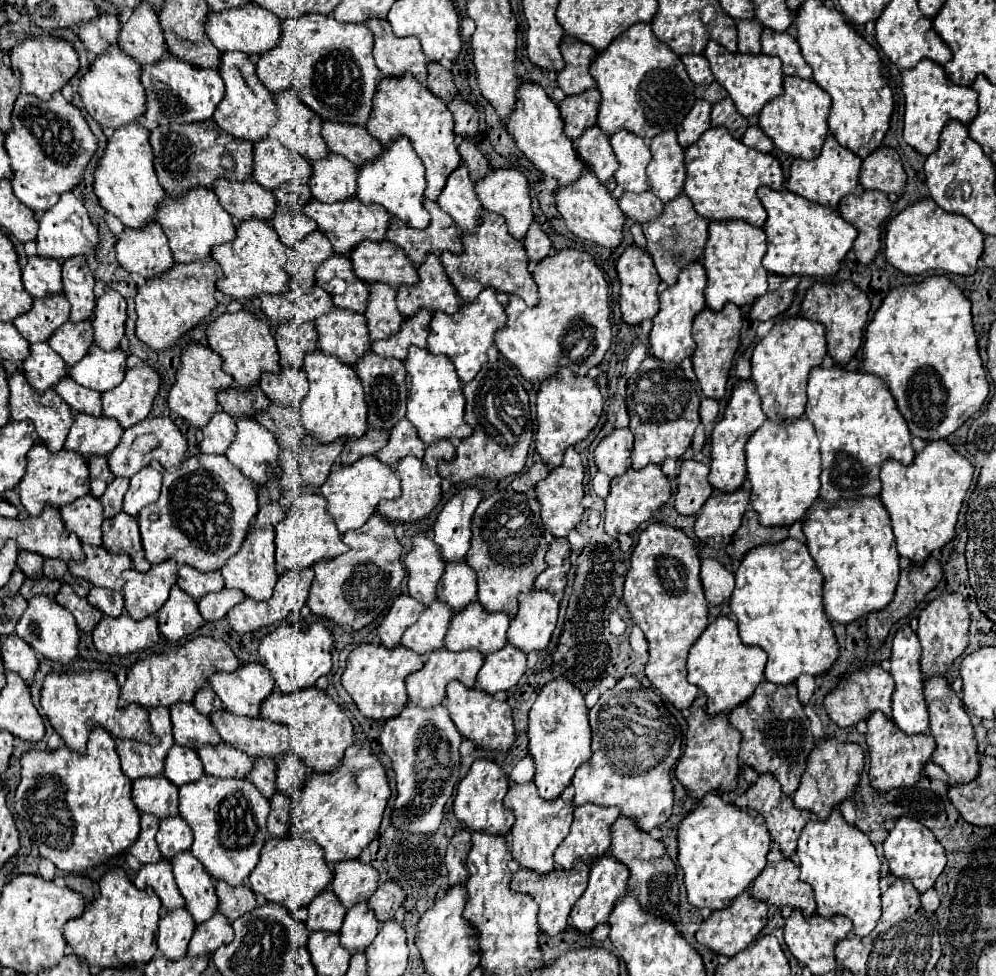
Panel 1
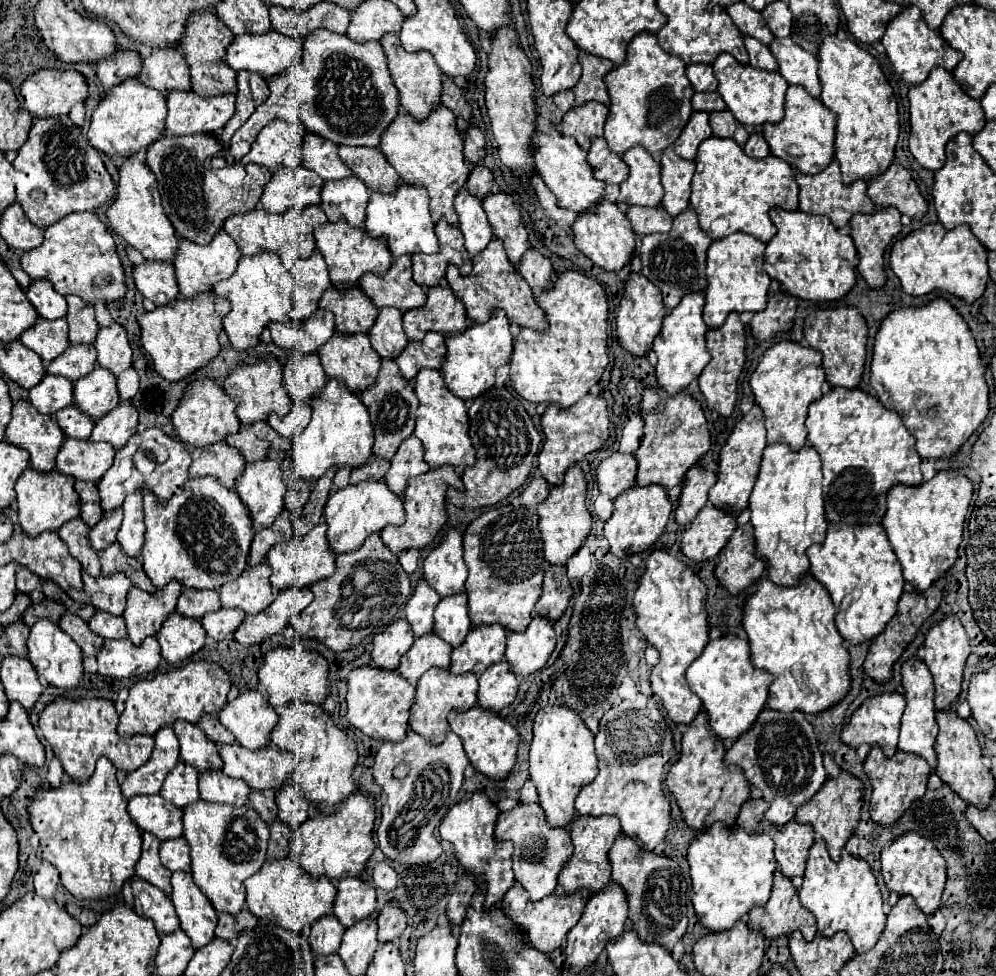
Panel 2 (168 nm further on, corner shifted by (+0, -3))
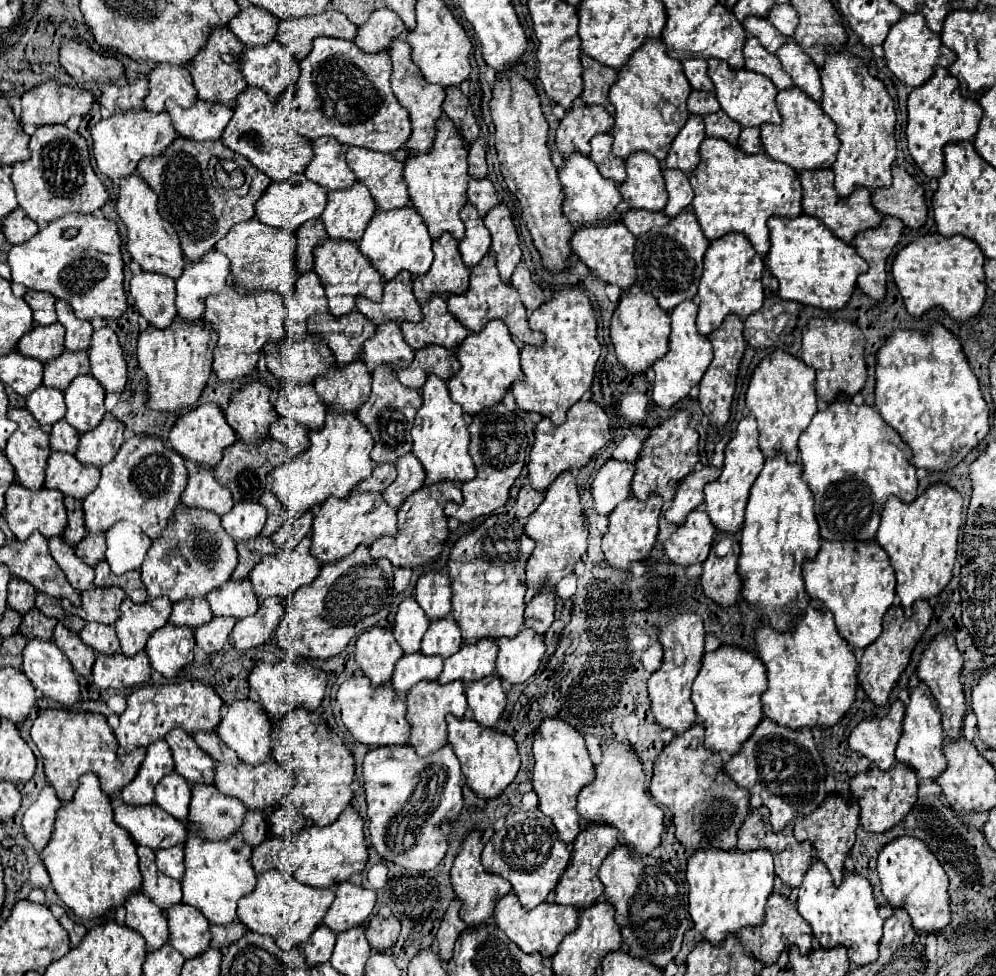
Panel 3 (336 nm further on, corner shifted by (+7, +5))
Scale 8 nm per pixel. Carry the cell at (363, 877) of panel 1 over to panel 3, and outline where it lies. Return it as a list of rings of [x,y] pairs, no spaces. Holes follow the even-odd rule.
[[[347,880],[347,884],[339,884],[339,888],[335,888],[335,894],[335,902],[323,918],[325,926],[335,932],[343,932],[353,926],[361,926],[369,920],[377,898],[373,890],[367,890]]]

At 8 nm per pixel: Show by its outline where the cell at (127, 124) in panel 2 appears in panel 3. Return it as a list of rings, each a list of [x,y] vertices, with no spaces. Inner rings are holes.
[[[133,108],[127,112],[117,112],[115,116],[103,118],[97,124],[93,124],[91,138],[93,138],[93,154],[99,172],[103,172],[107,178],[117,182],[123,176],[133,174],[137,162],[143,156],[159,156],[177,138],[177,132],[171,126],[167,112],[155,114],[147,108]]]

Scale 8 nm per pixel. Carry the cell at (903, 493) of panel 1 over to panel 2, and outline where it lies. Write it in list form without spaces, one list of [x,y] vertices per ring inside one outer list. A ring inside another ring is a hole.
[[[938,472],[930,482],[924,482],[918,488],[894,486],[888,492],[888,510],[882,526],[902,564],[906,582],[918,592],[928,590],[954,566],[970,500],[972,482],[958,472]]]

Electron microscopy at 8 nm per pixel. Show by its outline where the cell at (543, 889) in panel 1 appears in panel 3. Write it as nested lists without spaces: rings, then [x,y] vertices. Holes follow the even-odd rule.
[[[509,892],[507,896],[503,896],[503,900],[499,900],[499,904],[495,906],[495,924],[525,952],[525,954],[533,954],[539,952],[541,956],[549,958],[557,952],[557,946],[561,944],[563,936],[573,932],[577,928],[577,916],[579,910],[575,906],[559,906],[559,904],[549,904],[543,902],[539,906],[535,906],[533,910],[523,910],[519,904],[519,898],[515,896],[515,892]]]

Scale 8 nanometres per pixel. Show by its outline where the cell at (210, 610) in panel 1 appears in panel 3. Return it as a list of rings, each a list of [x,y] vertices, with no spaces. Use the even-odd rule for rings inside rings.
[[[213,616],[207,624],[203,624],[203,628],[195,628],[195,640],[197,644],[207,652],[219,652],[227,640],[229,640],[229,632],[233,630],[237,620],[231,620],[231,616]]]

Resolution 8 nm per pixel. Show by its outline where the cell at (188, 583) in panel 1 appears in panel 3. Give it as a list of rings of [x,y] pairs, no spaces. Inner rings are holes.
[[[195,598],[195,600],[179,600],[173,604],[173,612],[169,616],[171,624],[177,626],[191,626],[197,628],[205,624],[207,620],[213,618],[213,612],[207,604],[205,598]]]

